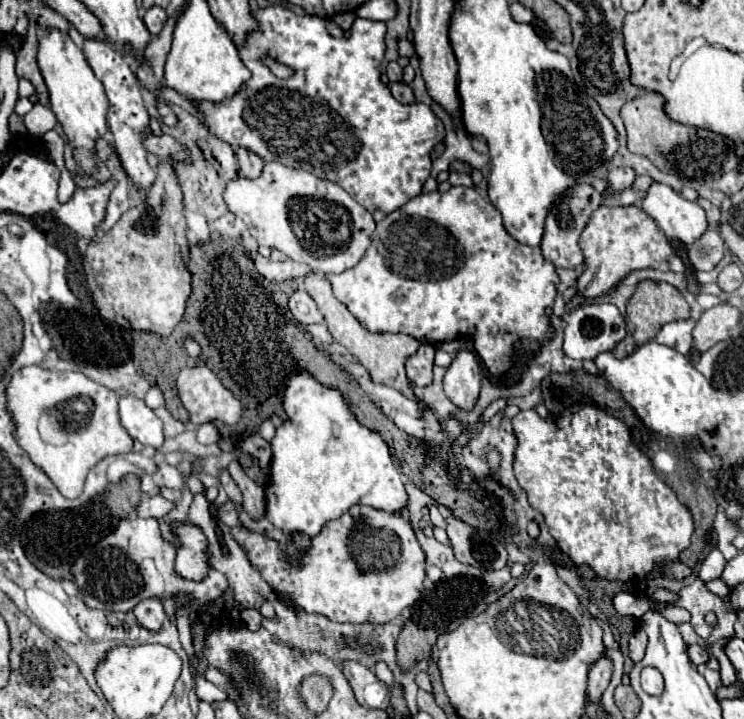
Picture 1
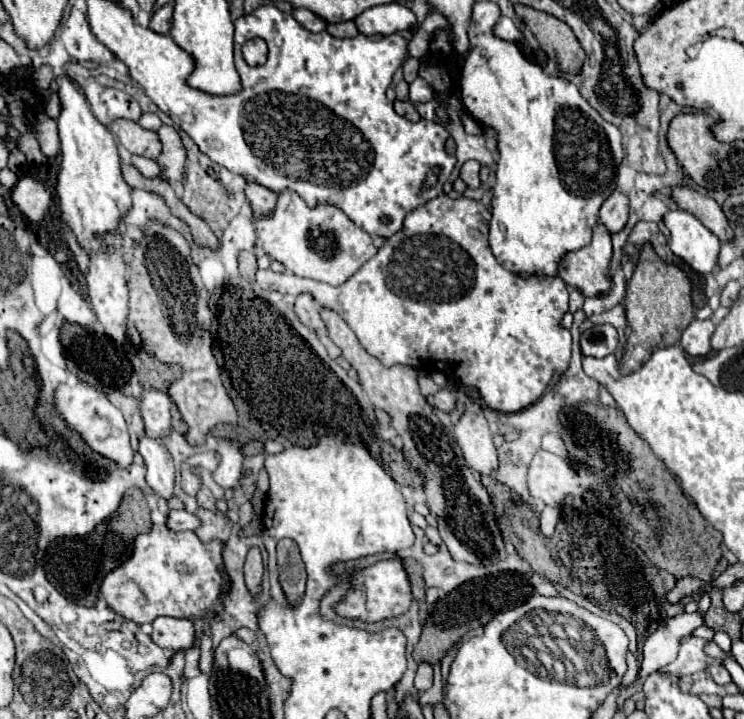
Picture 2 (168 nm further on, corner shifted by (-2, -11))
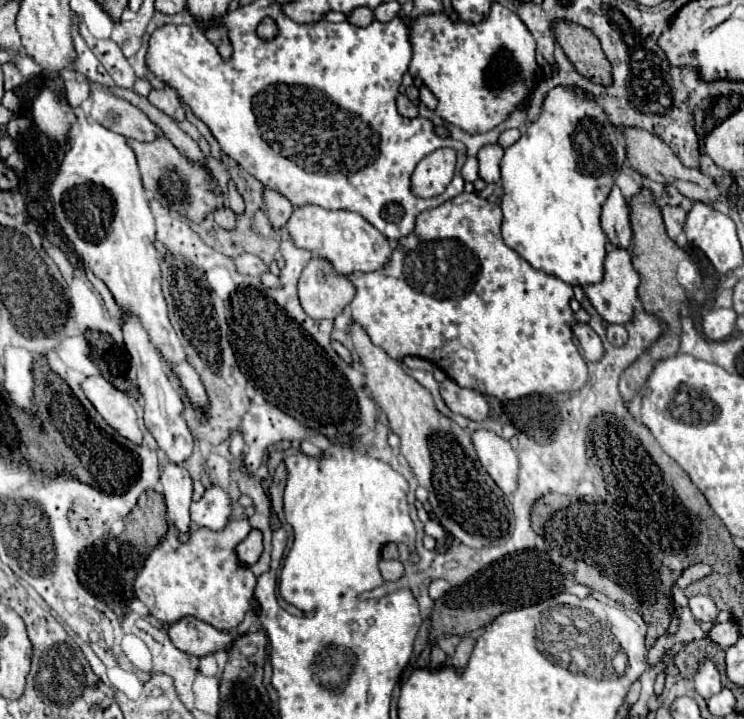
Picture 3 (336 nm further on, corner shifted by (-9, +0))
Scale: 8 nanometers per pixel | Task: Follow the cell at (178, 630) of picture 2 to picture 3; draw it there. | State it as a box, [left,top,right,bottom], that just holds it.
[166,617,234,657]

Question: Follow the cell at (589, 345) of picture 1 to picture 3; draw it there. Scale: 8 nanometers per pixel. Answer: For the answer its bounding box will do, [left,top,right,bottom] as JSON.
[606,325,628,345]

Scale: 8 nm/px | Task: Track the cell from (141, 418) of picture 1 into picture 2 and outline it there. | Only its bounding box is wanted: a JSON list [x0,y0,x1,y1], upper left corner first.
[139,436,175,500]

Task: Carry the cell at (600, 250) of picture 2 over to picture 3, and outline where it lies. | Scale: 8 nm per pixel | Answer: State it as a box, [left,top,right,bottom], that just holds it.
[584,247,640,325]

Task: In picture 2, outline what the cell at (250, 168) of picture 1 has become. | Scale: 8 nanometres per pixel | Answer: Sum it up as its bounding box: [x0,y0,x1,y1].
[245,182,277,216]

